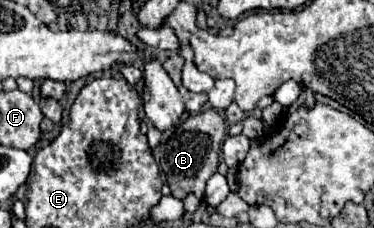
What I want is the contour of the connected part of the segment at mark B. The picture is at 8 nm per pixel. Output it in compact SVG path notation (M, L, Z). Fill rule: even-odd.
M209 108L199 114L191 114L183 124L179 124L169 140L159 146L159 166L165 172L165 180L171 188L171 194L183 200L189 192L195 192L197 198L203 198L207 180L217 172L221 144L227 138L225 118Z

